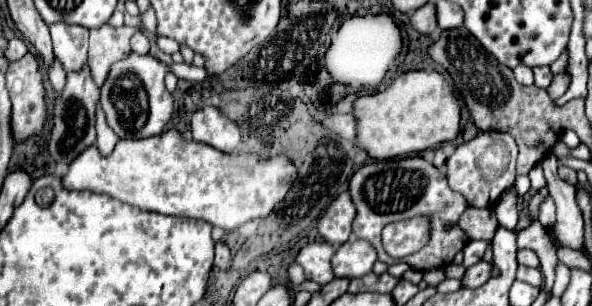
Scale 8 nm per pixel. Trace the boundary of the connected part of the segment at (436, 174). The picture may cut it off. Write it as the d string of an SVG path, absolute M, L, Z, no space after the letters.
M399 157L399 159L385 159L363 165L361 169L355 171L355 175L349 181L349 195L357 209L353 221L355 237L369 241L375 247L379 261L387 265L393 265L395 259L389 257L381 247L381 229L393 221L409 219L423 213L431 217L431 241L427 243L427 247L423 247L419 253L401 259L415 271L429 271L451 265L453 257L469 241L463 229L457 225L461 213L467 207L465 197L461 193L451 191L445 175L423 157Z

